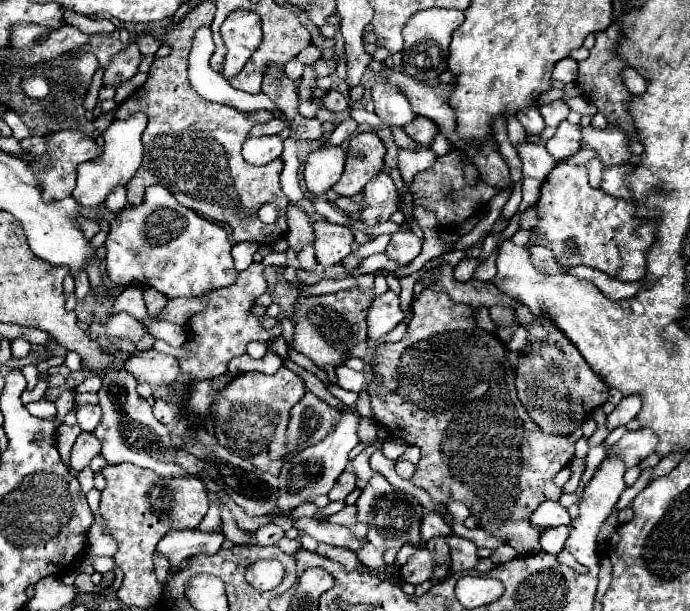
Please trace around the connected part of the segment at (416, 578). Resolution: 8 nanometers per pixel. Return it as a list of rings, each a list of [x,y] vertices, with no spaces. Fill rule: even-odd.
[[[421,549],[419,553],[415,553],[403,567],[401,567],[401,577],[405,579],[405,583],[411,585],[419,585],[423,581],[429,581],[437,569],[437,561],[433,559],[433,551],[429,549]]]

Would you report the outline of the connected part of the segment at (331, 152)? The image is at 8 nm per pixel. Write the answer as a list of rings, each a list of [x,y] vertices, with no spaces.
[[[319,147],[305,161],[305,185],[315,195],[325,195],[341,177],[345,151],[341,147]]]

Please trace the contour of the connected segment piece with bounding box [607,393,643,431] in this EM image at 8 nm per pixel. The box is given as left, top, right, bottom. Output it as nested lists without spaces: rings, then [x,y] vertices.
[[[637,393],[623,397],[621,403],[613,409],[613,413],[607,415],[607,427],[613,431],[613,429],[619,427],[619,425],[627,425],[631,419],[637,417],[641,405],[643,405],[643,399],[641,399],[641,395],[637,395]]]

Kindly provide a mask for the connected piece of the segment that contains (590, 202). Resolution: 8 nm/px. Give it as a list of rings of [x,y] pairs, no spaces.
[[[567,157],[565,161],[559,161],[557,167],[547,175],[541,187],[541,197],[537,201],[539,223],[535,229],[531,229],[531,243],[537,245],[539,241],[541,245],[549,247],[561,265],[567,265],[567,267],[589,265],[619,281],[641,281],[647,269],[647,253],[657,239],[659,221],[657,219],[645,221],[643,217],[637,215],[635,203],[629,203],[617,197],[609,197],[609,193],[605,193],[603,189],[589,187],[587,175],[589,175],[587,165],[575,165],[571,163],[571,157]]]

